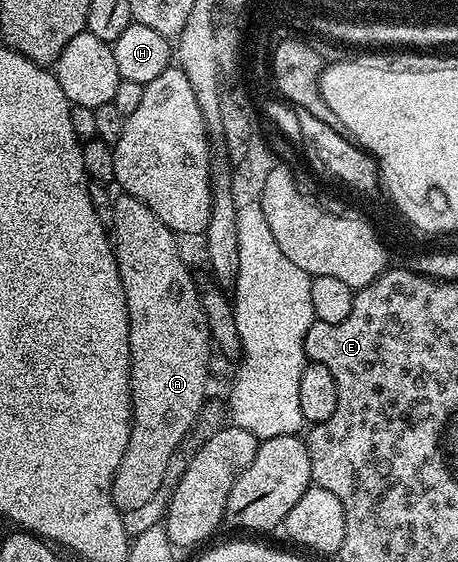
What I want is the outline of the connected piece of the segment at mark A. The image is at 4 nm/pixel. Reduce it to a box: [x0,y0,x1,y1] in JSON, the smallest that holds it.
[110,194,213,513]

